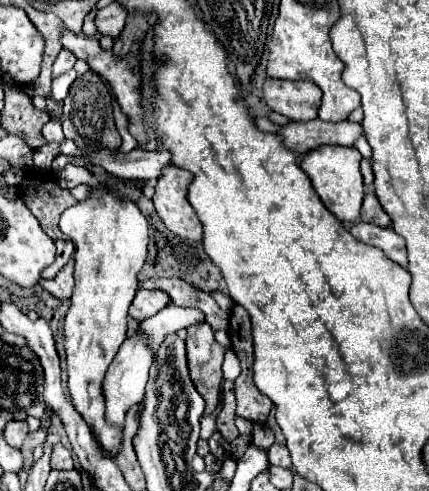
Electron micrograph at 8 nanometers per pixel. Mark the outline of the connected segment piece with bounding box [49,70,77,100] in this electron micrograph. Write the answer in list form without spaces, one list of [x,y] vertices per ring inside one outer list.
[[[69,70],[67,74],[61,74],[59,78],[53,80],[53,86],[51,86],[51,94],[49,96],[53,100],[63,100],[75,80],[77,80],[77,72],[75,70]]]

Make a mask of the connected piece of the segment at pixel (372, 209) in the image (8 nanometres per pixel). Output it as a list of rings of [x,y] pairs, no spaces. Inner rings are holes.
[[[367,192],[365,200],[363,200],[363,208],[361,208],[361,220],[363,222],[375,222],[377,226],[391,226],[391,218],[385,214],[385,210],[381,208],[375,192]]]

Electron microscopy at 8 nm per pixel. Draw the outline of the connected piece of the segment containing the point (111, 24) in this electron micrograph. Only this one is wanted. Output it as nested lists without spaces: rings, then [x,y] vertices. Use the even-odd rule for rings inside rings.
[[[109,4],[107,8],[99,10],[95,16],[95,26],[101,36],[111,36],[119,38],[123,28],[125,28],[125,18],[127,12],[119,4]]]

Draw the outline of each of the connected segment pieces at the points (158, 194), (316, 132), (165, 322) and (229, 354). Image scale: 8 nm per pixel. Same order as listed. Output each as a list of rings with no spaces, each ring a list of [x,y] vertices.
[[[165,166],[153,194],[153,204],[163,224],[177,236],[197,242],[203,238],[201,222],[187,202],[187,188],[193,174],[177,166]]]
[[[319,118],[309,122],[289,122],[281,128],[281,136],[287,148],[297,154],[305,154],[311,148],[323,144],[353,146],[363,134],[363,126],[343,120],[343,122],[323,122]]]
[[[169,302],[161,312],[157,312],[153,318],[143,320],[137,328],[141,340],[145,340],[145,344],[149,346],[149,350],[153,352],[153,358],[157,358],[157,350],[159,346],[165,342],[165,338],[169,334],[175,334],[177,330],[185,328],[187,324],[199,322],[203,320],[203,312],[197,308],[179,308],[173,302]]]
[[[232,348],[226,350],[224,362],[222,365],[223,378],[225,380],[235,381],[241,374],[239,360]]]

